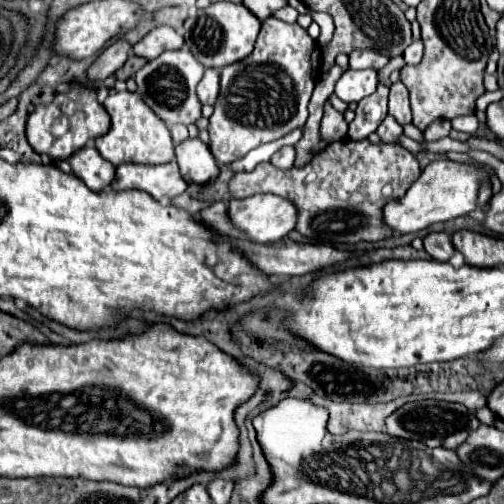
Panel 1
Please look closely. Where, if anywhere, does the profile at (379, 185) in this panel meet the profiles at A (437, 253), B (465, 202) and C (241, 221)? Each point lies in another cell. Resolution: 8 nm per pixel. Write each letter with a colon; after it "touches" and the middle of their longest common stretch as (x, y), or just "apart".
A: apart
B: touches (392, 200)
C: touches (279, 196)

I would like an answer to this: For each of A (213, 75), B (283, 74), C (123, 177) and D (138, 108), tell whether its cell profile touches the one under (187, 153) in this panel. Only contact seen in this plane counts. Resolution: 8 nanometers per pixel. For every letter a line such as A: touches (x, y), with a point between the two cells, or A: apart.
A: apart
B: touches (213, 156)
C: touches (183, 177)
D: touches (174, 151)

